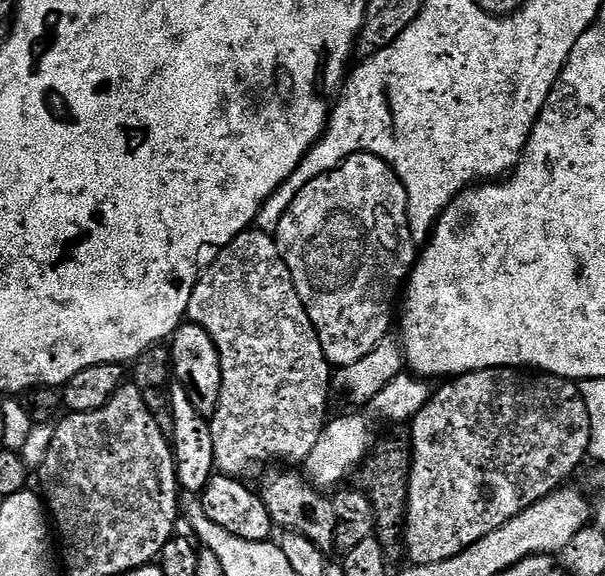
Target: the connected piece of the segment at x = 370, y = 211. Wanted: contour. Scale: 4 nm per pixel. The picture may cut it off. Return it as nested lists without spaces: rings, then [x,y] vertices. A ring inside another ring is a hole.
[[[359,151],[356,155],[350,155],[339,167],[331,171],[325,171],[320,177],[308,181],[308,185],[304,185],[304,189],[300,189],[300,193],[296,193],[292,205],[288,205],[288,209],[280,221],[276,238],[280,249],[280,257],[284,257],[288,269],[292,273],[292,281],[296,285],[296,293],[300,297],[300,301],[304,305],[304,309],[308,313],[316,333],[320,337],[320,345],[324,349],[326,359],[330,362],[331,368],[345,369],[348,365],[360,361],[360,357],[368,357],[368,353],[372,353],[372,349],[376,349],[376,345],[380,345],[380,341],[391,334],[390,322],[393,319],[395,322],[396,319],[394,298],[397,295],[399,298],[400,292],[403,290],[404,284],[409,280],[410,273],[413,271],[416,262],[416,244],[410,232],[410,222],[408,221],[408,197],[398,174],[380,157],[369,155],[366,151]]]

